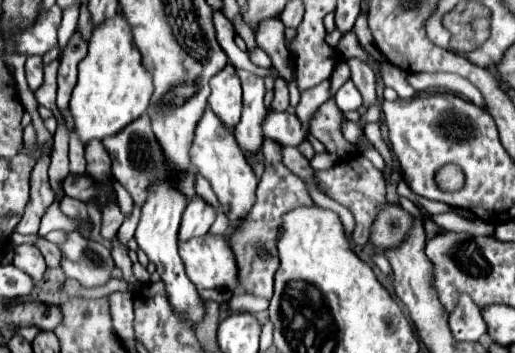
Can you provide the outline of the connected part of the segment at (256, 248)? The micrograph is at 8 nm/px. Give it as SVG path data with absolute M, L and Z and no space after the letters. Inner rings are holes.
M264 138L264 164L266 170L260 178L258 192L256 192L256 204L250 210L250 214L232 230L230 234L230 248L234 250L238 268L240 268L240 282L248 294L254 296L264 296L270 298L274 290L274 272L278 270L278 250L276 250L276 240L280 236L280 226L282 226L282 216L300 204L310 204L312 198L306 190L306 184L292 174L284 164L282 164L282 144L276 140Z

